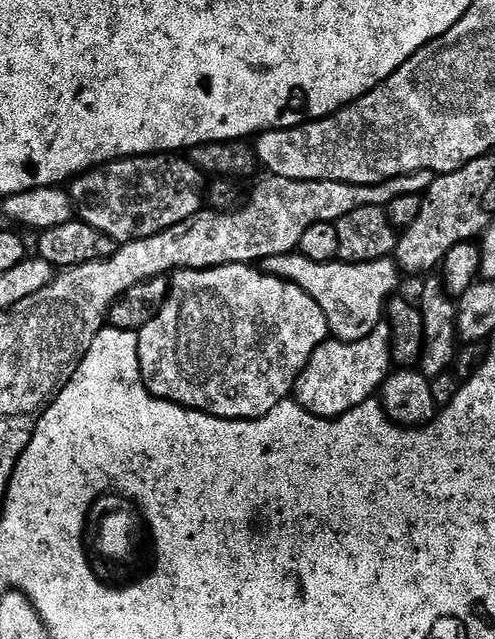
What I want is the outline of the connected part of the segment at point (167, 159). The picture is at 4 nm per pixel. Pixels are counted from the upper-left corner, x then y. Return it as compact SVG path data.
M180 154L135 155L114 159L112 163L103 163L84 175L76 176L68 193L73 198L76 218L91 225L91 229L99 229L99 233L107 233L107 237L120 245L143 237L155 237L155 233L163 233L163 229L171 229L171 225L185 223L201 214L207 199L207 179L188 157Z

